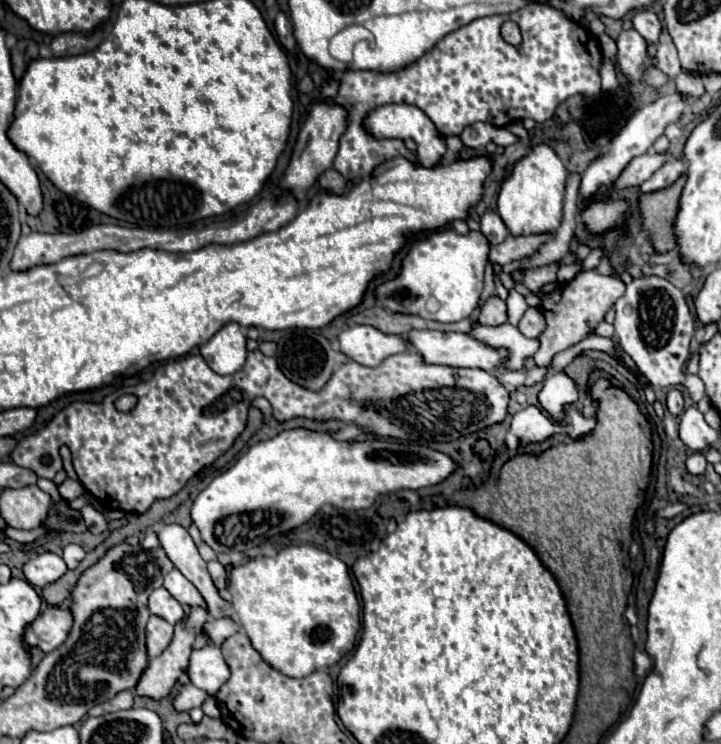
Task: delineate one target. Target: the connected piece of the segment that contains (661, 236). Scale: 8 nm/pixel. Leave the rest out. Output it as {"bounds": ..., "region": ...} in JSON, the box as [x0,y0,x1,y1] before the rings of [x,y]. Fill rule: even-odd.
{"bounds":[638,177,686,253],"region":[[[680,177],[674,185],[662,191],[654,191],[638,197],[644,229],[648,231],[648,239],[656,253],[666,253],[676,247],[674,219],[678,213],[678,203],[680,203],[680,193],[684,183],[686,179]],[[650,229],[652,229],[652,237],[650,237]]]}

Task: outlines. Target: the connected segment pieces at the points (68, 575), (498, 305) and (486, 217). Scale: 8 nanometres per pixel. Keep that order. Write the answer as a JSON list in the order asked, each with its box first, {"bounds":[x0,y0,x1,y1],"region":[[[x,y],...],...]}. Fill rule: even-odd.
[{"bounds":[40,561,88,607],"region":[[[82,561],[76,569],[68,569],[58,581],[46,585],[46,587],[40,591],[40,597],[42,597],[48,605],[54,605],[54,607],[60,605],[60,603],[64,603],[64,601],[68,599],[70,591],[74,589],[74,585],[76,585],[80,573],[82,573],[86,567],[88,567],[86,561]]]},{"bounds":[478,295,508,325],"region":[[[490,295],[484,301],[478,319],[480,319],[482,325],[502,325],[502,323],[506,323],[508,321],[506,303],[498,295]]]},{"bounds":[480,211,508,243],"region":[[[486,211],[480,217],[480,231],[488,239],[488,243],[502,243],[508,235],[508,229],[506,229],[504,221],[494,211]]]}]

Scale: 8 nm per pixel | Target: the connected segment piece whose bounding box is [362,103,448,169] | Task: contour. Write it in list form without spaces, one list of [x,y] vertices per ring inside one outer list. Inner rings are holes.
[[[380,105],[378,109],[370,111],[364,119],[364,129],[372,135],[372,137],[378,137],[378,139],[414,139],[416,145],[418,145],[418,159],[420,159],[420,165],[424,167],[436,167],[444,157],[446,157],[446,141],[440,137],[440,133],[436,131],[434,123],[414,105]]]

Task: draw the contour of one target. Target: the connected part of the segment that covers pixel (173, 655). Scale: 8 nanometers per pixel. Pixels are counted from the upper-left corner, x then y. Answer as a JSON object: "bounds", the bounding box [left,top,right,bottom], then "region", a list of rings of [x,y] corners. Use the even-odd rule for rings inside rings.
{"bounds":[136,607,208,699],"region":[[[192,607],[190,613],[188,613],[188,617],[180,619],[180,621],[174,625],[172,643],[162,651],[162,655],[150,659],[148,669],[144,671],[144,675],[140,677],[140,681],[138,681],[138,685],[136,685],[136,691],[138,691],[140,695],[152,697],[152,699],[162,699],[162,697],[166,697],[166,695],[174,689],[178,677],[180,677],[180,675],[184,673],[184,669],[188,667],[188,659],[190,659],[190,653],[192,653],[192,643],[194,643],[198,631],[202,629],[202,625],[204,625],[206,621],[208,621],[208,613],[206,613],[204,609],[200,609],[200,607]]]}

